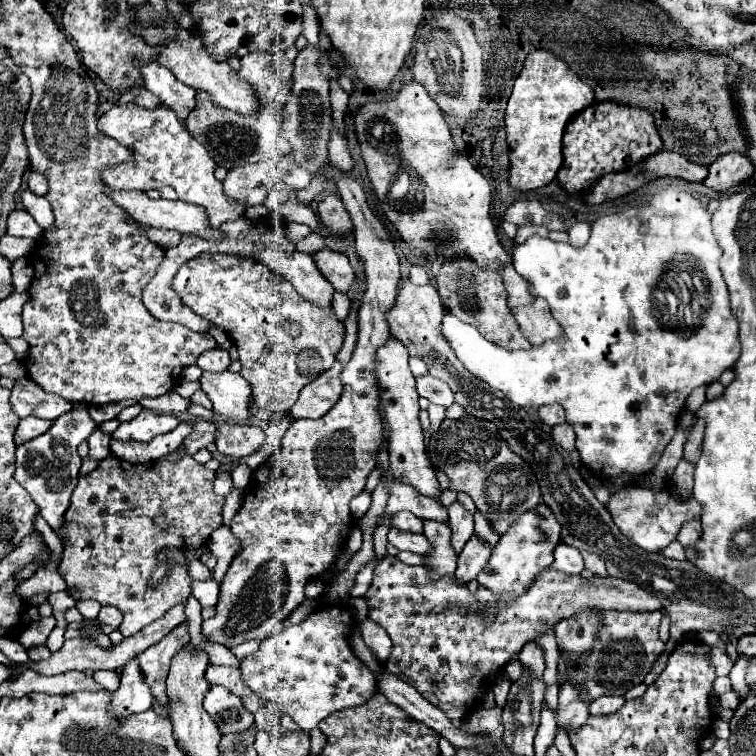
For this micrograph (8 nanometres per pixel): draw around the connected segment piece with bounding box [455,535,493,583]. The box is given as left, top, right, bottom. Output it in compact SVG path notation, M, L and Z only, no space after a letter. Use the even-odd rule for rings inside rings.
M473 535L473 537L467 541L465 549L459 553L459 563L457 563L455 577L457 577L461 583L467 583L467 581L475 579L477 573L485 567L487 559L491 557L491 549L493 549L493 547L491 547L485 539Z

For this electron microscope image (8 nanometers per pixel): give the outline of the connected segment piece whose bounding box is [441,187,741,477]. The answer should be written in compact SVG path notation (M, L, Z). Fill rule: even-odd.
M667 187L667 189L657 191L645 205L627 207L621 213L599 217L591 225L591 237L589 237L587 245L583 245L583 247L571 247L571 243L557 243L557 241L551 241L547 237L535 235L535 237L529 237L521 245L515 243L511 255L513 255L515 271L529 283L531 293L537 295L537 297L543 297L549 303L551 315L557 319L557 323L565 331L565 341L549 341L549 343L543 343L543 345L533 347L529 351L509 351L509 349L501 349L499 345L487 341L481 333L473 331L471 327L457 329L457 317L451 315L451 313L447 313L443 317L443 323L441 323L441 333L443 333L445 341L451 345L457 359L465 365L465 369L471 375L485 381L493 389L499 389L515 405L519 405L519 407L541 407L541 405L547 405L547 403L563 403L567 423L577 433L577 451L581 455L581 461L591 471L597 471L597 473L607 475L607 477L617 477L621 473L643 475L643 473L651 471L653 465L659 461L665 445L673 439L673 435L677 431L679 417L685 409L685 399L689 397L689 393L699 385L709 385L709 383L717 381L721 377L721 373L731 369L741 355L741 345L739 345L739 339L737 339L737 319L731 311L729 289L727 289L723 275L721 275L721 269L719 269L721 251L719 251L717 239L713 235L711 213L707 211L707 207L695 195L681 191L681 189L675 189L675 187ZM687 277L691 277L691 283L685 283Z

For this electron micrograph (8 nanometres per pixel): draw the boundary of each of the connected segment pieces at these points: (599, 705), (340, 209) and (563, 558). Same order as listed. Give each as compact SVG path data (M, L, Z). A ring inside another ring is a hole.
M603 695L589 705L589 711L591 715L607 715L607 713L617 711L623 703L625 703L623 695Z
M325 195L323 199L319 199L317 213L319 213L323 225L327 225L333 233L345 233L345 231L351 231L351 227L353 227L349 213L347 213L343 201L339 199L339 195Z
M559 543L555 549L555 561L551 565L557 571L563 571L567 575L577 575L583 571L583 557L575 547L567 547L565 543Z

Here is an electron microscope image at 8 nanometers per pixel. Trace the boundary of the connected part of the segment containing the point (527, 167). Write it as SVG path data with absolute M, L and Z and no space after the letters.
M533 49L515 79L513 93L505 109L507 143L511 151L509 181L521 191L531 191L551 183L563 163L563 131L569 119L593 103L593 91L549 49Z

